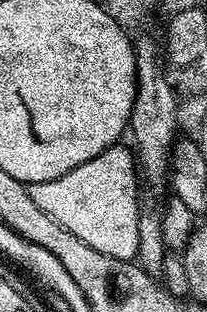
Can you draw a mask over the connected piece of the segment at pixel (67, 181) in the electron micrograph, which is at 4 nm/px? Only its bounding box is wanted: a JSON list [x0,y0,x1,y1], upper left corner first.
[29,142,140,261]

